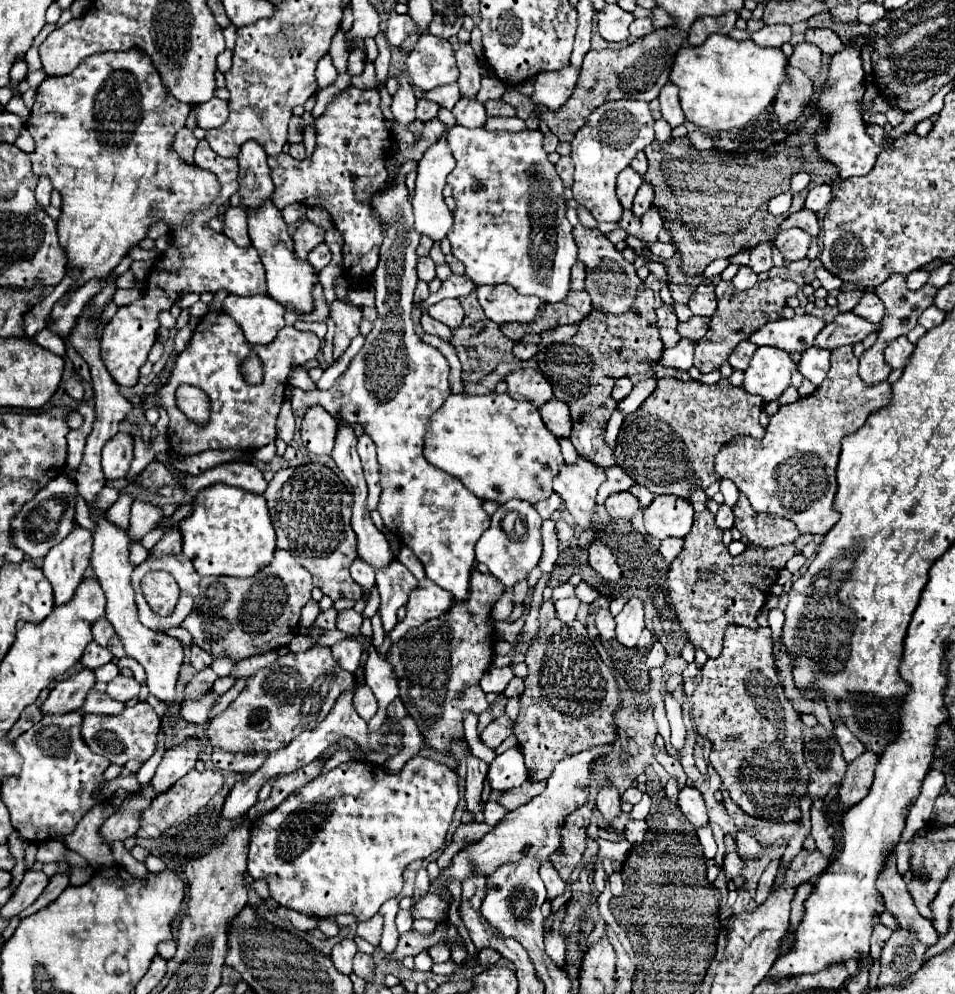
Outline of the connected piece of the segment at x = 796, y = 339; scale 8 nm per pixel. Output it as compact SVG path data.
M794 315L792 319L778 319L762 325L754 331L748 341L756 347L776 347L782 351L806 351L812 347L814 337L824 327L824 321L814 315Z

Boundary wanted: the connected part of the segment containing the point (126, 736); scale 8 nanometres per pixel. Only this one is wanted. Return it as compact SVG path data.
M136 703L132 707L126 707L120 715L86 715L82 723L82 737L96 755L108 757L114 765L124 765L130 759L144 763L156 751L160 725L162 719L148 703Z

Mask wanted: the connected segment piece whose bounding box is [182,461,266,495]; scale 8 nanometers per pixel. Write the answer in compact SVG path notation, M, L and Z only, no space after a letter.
M230 461L214 469L208 469L202 475L186 475L182 483L186 485L186 491L198 491L214 483L226 483L256 495L262 495L266 491L266 481L262 477L262 471L246 461Z

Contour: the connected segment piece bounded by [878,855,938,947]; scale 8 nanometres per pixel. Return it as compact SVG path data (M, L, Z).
M890 855L890 861L886 865L886 871L878 883L878 889L882 891L882 897L886 901L886 909L892 911L898 925L906 931L912 931L918 935L918 941L924 945L934 945L938 941L936 929L928 923L926 917L922 917L916 911L916 905L912 905L912 897L906 889L906 883L902 881L902 875L896 871L896 857Z

